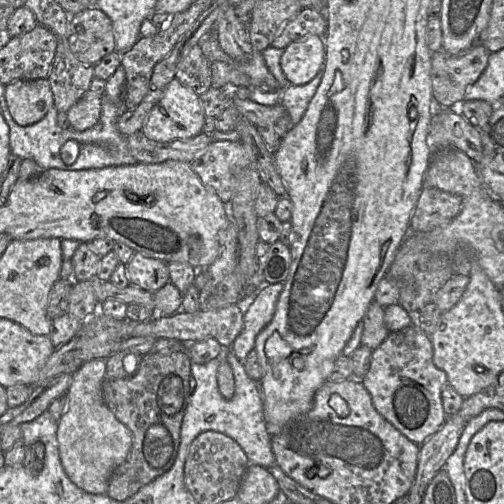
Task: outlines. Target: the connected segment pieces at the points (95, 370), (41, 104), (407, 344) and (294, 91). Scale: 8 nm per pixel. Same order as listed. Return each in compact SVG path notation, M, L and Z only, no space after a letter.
M106 359L90 360L72 375L72 383L66 392L67 408L57 428L61 464L69 479L82 490L107 494L112 473L130 452L132 435L104 402L102 382L106 376Z
M48 78L9 83L5 87L5 100L11 116L20 126L39 122L54 106Z
M414 325L390 332L382 344L373 350L370 368L362 383L370 393L376 410L417 445L422 445L437 433L448 419L442 402L442 389L448 383L447 373L437 368L433 362L431 338Z
M325 63L321 66L318 74L307 84L291 84L281 92L281 105L288 110L294 125L297 125L302 120L311 99L321 83L324 72Z

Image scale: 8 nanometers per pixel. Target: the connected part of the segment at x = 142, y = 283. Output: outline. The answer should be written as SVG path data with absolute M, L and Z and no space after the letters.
M135 252L126 269L129 283L149 292L161 289L170 279L167 263L139 252Z

